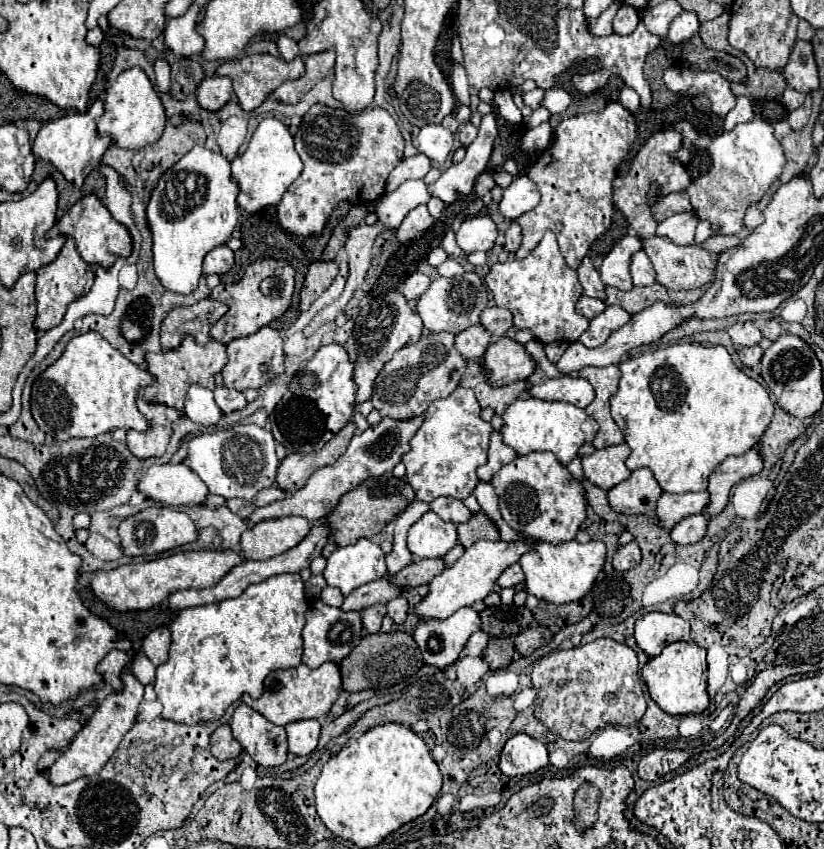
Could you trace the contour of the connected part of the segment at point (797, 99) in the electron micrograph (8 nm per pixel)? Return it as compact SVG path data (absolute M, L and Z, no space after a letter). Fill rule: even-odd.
M787 87L787 89L783 91L783 95L781 95L781 101L783 101L783 105L785 105L789 111L797 109L797 107L803 103L803 99L805 99L805 95L799 93L799 91L795 91L795 89L791 89L791 87Z

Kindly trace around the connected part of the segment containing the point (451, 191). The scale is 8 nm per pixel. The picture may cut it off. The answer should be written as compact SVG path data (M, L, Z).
M491 111L483 115L483 121L479 125L479 135L467 147L465 159L443 171L443 175L433 185L427 187L429 195L441 199L445 205L451 205L461 197L467 197L475 187L477 175L481 175L487 167L495 137L497 137L497 121L495 113Z

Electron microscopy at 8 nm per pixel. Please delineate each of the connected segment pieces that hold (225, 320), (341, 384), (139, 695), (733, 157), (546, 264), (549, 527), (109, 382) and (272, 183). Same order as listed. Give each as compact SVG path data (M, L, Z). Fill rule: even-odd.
M259 259L255 263L251 263L247 269L245 269L245 275L241 277L239 283L233 283L233 285L225 285L225 283L219 283L211 297L217 299L217 301L223 301L227 303L229 311L211 327L211 337L221 341L221 343L231 343L233 339L237 337L245 337L245 335L251 335L255 331L259 331L261 327L269 325L273 319L277 319L279 315L283 315L289 305L291 305L291 297L295 287L295 269L285 261L285 259ZM267 277L275 277L279 279L279 289L273 293L273 295L261 295L259 291L259 283Z
M337 343L319 347L315 357L311 361L307 361L305 367L299 369L297 375L291 379L289 393L293 393L293 401L283 399L269 415L273 437L287 449L287 453L313 453L313 451L319 451L335 433L339 433L345 427L345 423L351 419L353 407L355 407L353 363L349 361L345 347L341 347Z
M123 675L125 689L121 693L111 693L99 709L93 713L93 717L87 721L87 725L75 735L75 739L69 743L69 747L57 757L57 761L49 769L49 783L51 785L67 785L79 777L91 777L97 775L103 765L111 759L111 755L117 751L119 743L127 735L127 731L133 727L139 703L143 701L143 685L133 675Z
M681 119L671 125L665 125L663 129L681 133L683 137L681 147L669 153L669 157L679 161L681 165L691 163L697 153L709 153L711 157L709 171L693 179L691 185L687 187L687 195L691 197L695 215L699 219L711 221L713 229L717 229L721 235L735 235L737 231L741 231L747 205L757 203L785 167L785 155L781 143L773 135L773 125L763 119L753 119L737 125L733 131L709 135L705 131L695 129L691 121Z
M545 231L539 245L525 259L495 263L483 281L495 305L513 313L513 325L517 329L529 329L533 339L543 345L553 341L577 341L589 327L589 317L577 313L583 287L577 279L577 271L565 263L553 231Z
M537 451L519 455L501 467L491 485L499 497L501 515L507 525L531 539L561 545L573 541L587 517L587 497L583 485L569 473L569 469L551 455L551 451Z
M89 331L73 337L63 355L39 375L37 387L31 387L31 413L39 429L59 441L67 441L69 437L97 437L119 427L145 431L149 425L137 409L135 397L139 387L153 381L149 371L133 365L99 333Z
M265 117L255 129L245 153L237 155L231 161L231 171L239 183L237 205L253 213L267 205L277 205L287 187L301 175L303 163L293 147L293 135L289 133L289 129L279 119Z

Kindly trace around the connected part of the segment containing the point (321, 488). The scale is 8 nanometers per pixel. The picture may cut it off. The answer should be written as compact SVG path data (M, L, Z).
M385 417L379 425L371 425L367 431L355 433L351 443L349 443L349 447L347 447L347 451L333 465L315 471L309 477L305 487L301 487L299 491L287 495L285 499L275 501L275 503L265 505L265 507L257 507L251 513L251 517L247 517L247 527L251 529L261 521L279 519L279 517L291 517L291 515L303 517L303 519L307 519L311 523L317 523L319 519L323 519L327 515L327 511L331 511L339 503L343 493L355 489L359 483L363 483L369 477L379 477L379 475L391 471L401 461L401 455L409 451L409 441L415 435L415 431L419 429L419 423L423 423L423 417L411 419L407 423L399 423L395 419Z

